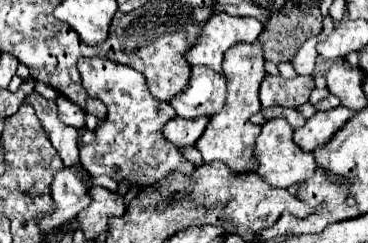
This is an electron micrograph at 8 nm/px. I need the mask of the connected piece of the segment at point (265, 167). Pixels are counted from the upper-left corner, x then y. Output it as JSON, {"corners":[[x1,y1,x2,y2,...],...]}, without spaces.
{"corners":[[275,118,275,120,269,120,263,124,255,150,257,150,257,160,259,160,257,174,261,178,265,178,265,182,269,182,273,188,287,188,291,184,305,182,317,170,315,156,311,152,303,152,293,142,293,128,285,122,285,118]]}

